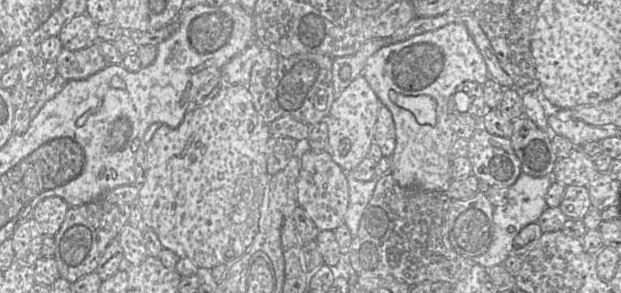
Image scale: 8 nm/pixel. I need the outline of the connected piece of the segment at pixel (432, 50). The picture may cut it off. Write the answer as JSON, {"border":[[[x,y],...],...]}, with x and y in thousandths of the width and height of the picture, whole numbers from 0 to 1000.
{"border":[[[725,78],[704,102],[625,150],[591,205],[581,256],[615,355],[628,375],[634,410],[638,495],[630,529],[626,590],[649,638],[718,655],[729,614],[725,512],[738,471],[723,416],[723,386],[728,379],[726,331],[736,297],[750,276],[779,287],[789,270],[781,205],[752,92],[739,78]]]}

